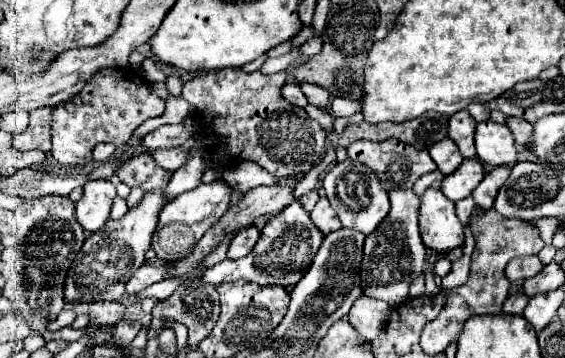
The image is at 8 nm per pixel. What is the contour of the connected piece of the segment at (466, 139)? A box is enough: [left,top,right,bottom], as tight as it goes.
[449,110,477,158]

